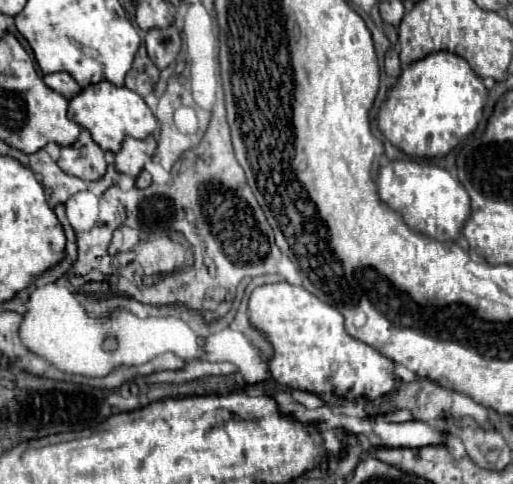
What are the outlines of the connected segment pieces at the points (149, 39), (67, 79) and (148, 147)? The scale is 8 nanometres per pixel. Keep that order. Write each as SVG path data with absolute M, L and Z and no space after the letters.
M174 23L166 29L150 29L146 33L146 51L158 69L168 67L180 53L180 33Z
M66 71L44 75L44 83L46 83L50 89L58 91L60 95L64 95L64 97L68 97L68 99L74 97L74 95L80 91L80 85L78 85Z
M126 137L122 143L122 149L116 153L116 169L120 173L126 173L130 177L136 177L144 163L154 155L156 151L156 141L154 137L146 137L146 139L134 139L134 137Z

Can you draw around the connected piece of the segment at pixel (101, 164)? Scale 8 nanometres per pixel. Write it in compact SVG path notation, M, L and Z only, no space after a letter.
M82 129L76 143L62 147L58 167L80 179L100 179L106 173L104 151L92 141L90 133Z

